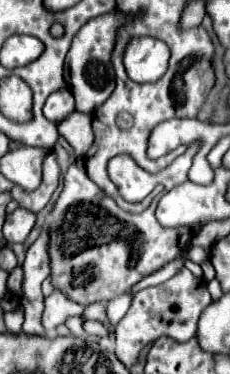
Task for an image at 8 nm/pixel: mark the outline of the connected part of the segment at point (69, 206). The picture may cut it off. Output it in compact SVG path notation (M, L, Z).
M71 164L63 174L63 192L49 212L51 224L47 252L53 288L81 306L109 302L179 256L179 252L189 244L191 234L185 236L181 244L175 228L159 226L155 218L157 202L159 198L155 198L145 212L133 214L123 212L113 198L103 194L101 206L99 186L87 178L83 166L79 168L77 164Z

